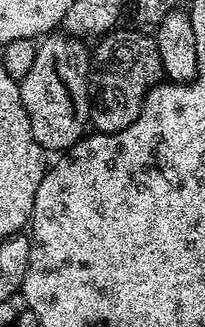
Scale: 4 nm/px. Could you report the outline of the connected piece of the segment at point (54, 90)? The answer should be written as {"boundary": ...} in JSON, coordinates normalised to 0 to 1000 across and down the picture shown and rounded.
{"boundary":[[[273,98],[249,110],[220,113],[210,125],[180,138],[166,199],[146,208],[146,220],[127,220],[127,232],[117,239],[93,242],[93,257],[98,303],[127,330],[127,355],[146,355],[146,404],[166,404],[166,428],[185,428],[185,440],[205,450],[205,456],[215,456],[215,462],[254,465],[254,459],[273,459],[268,465],[327,465],[351,456],[356,440],[385,434],[395,422],[415,419],[424,398],[410,394],[434,394],[439,364],[459,333],[454,315],[429,315],[429,226],[439,239],[439,217],[454,211],[454,202],[459,190],[439,174],[439,141],[415,119],[356,116],[307,98]]]}

